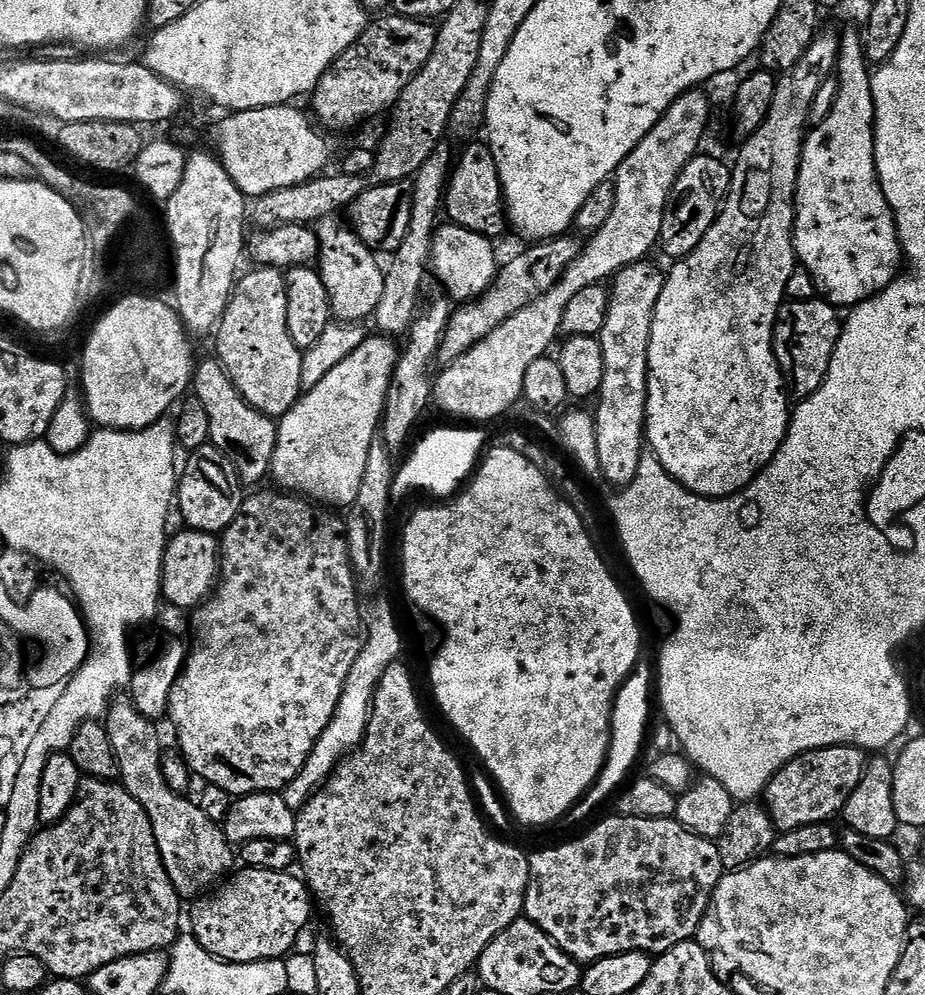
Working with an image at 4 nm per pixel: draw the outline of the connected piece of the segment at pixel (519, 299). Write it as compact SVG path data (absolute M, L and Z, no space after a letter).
M565 234L557 236L555 240L533 243L525 252L518 253L505 268L503 265L497 271L492 287L484 295L477 296L474 302L461 303L453 311L440 343L439 363L444 366L451 364L494 330L498 330L507 319L514 318L520 310L526 310L538 298L542 298L560 281L564 271L577 260L581 251L581 241L576 241L572 234Z

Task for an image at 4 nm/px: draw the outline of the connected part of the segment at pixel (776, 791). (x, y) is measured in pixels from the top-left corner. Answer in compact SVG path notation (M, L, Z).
M843 744L833 748L810 750L794 758L769 782L762 793L762 803L780 832L798 830L798 826L823 824L839 817L844 811L850 794L865 779L865 749Z

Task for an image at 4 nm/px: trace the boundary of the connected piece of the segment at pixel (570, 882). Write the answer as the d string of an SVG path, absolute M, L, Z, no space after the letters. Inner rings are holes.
M612 814L609 820L596 824L585 836L572 840L569 844L560 844L557 848L548 848L545 852L532 852L528 857L528 891L524 893L523 915L538 925L545 934L571 960L587 966L596 960L601 960L614 954L626 954L627 952L646 952L659 954L669 952L674 946L678 946L684 940L693 939L704 917L704 911L708 909L708 903L712 900L712 892L718 886L720 879L724 877L726 869L720 857L720 846L717 841L708 840L704 836L694 834L683 828L674 818L659 820L658 818L638 818L637 816L622 816Z

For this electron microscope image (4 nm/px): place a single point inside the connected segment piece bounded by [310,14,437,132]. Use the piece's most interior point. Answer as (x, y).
(367, 78)

